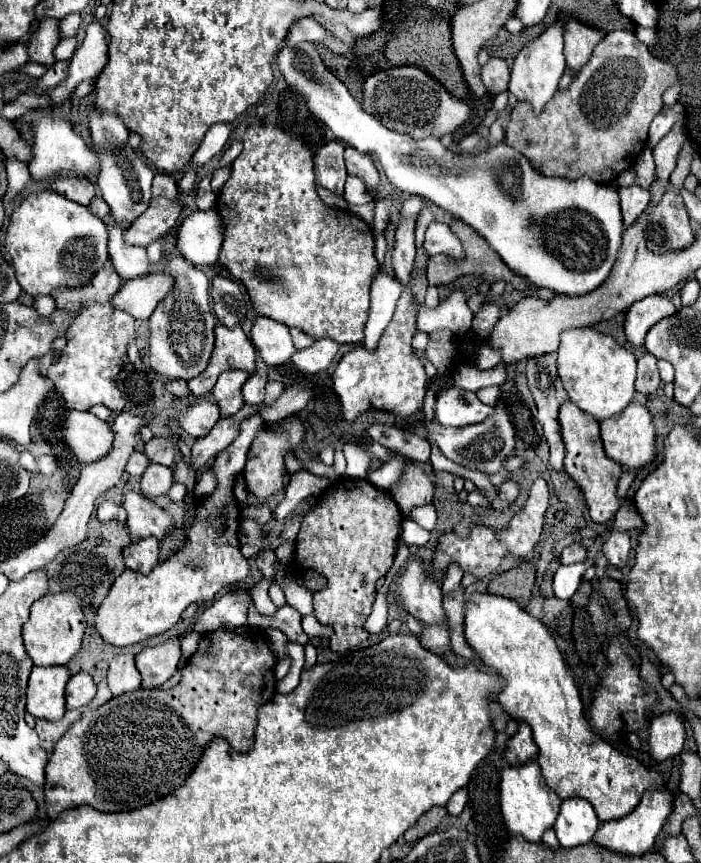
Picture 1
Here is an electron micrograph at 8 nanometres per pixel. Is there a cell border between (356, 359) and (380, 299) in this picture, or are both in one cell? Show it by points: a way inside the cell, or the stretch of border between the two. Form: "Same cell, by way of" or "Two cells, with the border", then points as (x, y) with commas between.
Two cells, with the border (362, 345), (369, 352), (374, 352), (377, 349), (385, 328), (393, 319), (397, 302), (401, 298), (404, 289), (408, 287)

